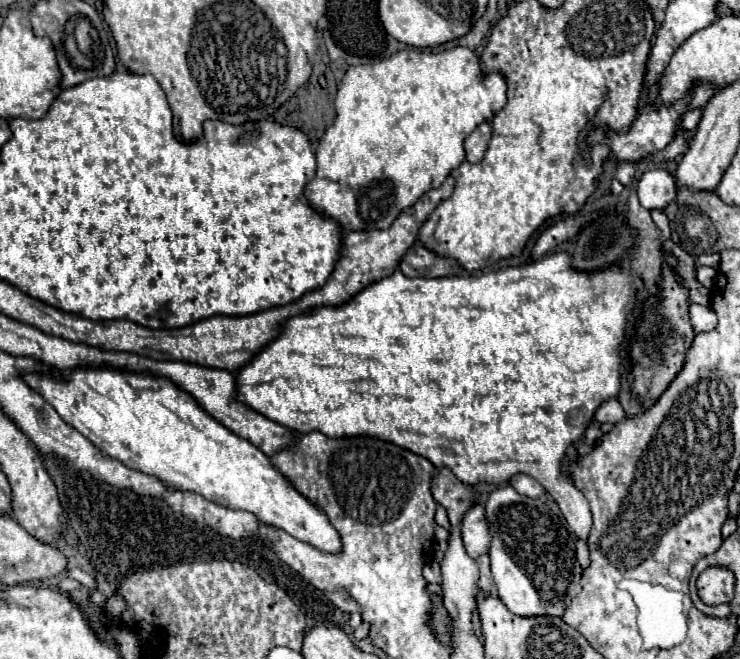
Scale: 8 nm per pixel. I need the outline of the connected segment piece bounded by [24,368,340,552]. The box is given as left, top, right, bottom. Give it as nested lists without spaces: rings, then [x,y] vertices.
[[[76,368],[70,370],[70,374],[64,372],[62,380],[34,372],[24,376],[24,380],[28,380],[28,384],[32,384],[32,388],[36,388],[36,392],[40,392],[46,402],[54,406],[64,422],[84,434],[104,454],[118,458],[122,464],[128,464],[128,468],[148,472],[164,480],[164,484],[168,484],[170,488],[202,494],[206,500],[212,500],[220,506],[252,512],[258,516],[258,520],[264,520],[264,524],[278,526],[290,536],[308,542],[324,552],[340,552],[340,536],[332,528],[332,524],[328,524],[324,512],[320,512],[308,498],[300,496],[300,492],[296,492],[292,484],[270,464],[264,452],[208,416],[188,392],[172,384],[168,378],[158,378],[144,372],[132,374],[116,368]]]

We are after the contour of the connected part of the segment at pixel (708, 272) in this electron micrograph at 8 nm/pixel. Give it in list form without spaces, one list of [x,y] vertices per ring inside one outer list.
[[[710,266],[698,268],[698,282],[700,282],[704,288],[712,288],[712,286],[714,286],[714,268],[710,268]]]

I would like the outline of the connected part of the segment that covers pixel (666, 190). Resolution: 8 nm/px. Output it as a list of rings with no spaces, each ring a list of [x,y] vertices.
[[[648,170],[638,180],[638,200],[646,210],[664,210],[676,198],[676,182],[670,172]]]

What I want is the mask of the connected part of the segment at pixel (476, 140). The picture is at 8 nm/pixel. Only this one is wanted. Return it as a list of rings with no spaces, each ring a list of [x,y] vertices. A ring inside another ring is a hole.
[[[482,122],[466,140],[464,140],[464,150],[466,150],[466,160],[468,162],[480,162],[484,158],[484,152],[490,144],[492,138],[492,126],[490,122]]]

